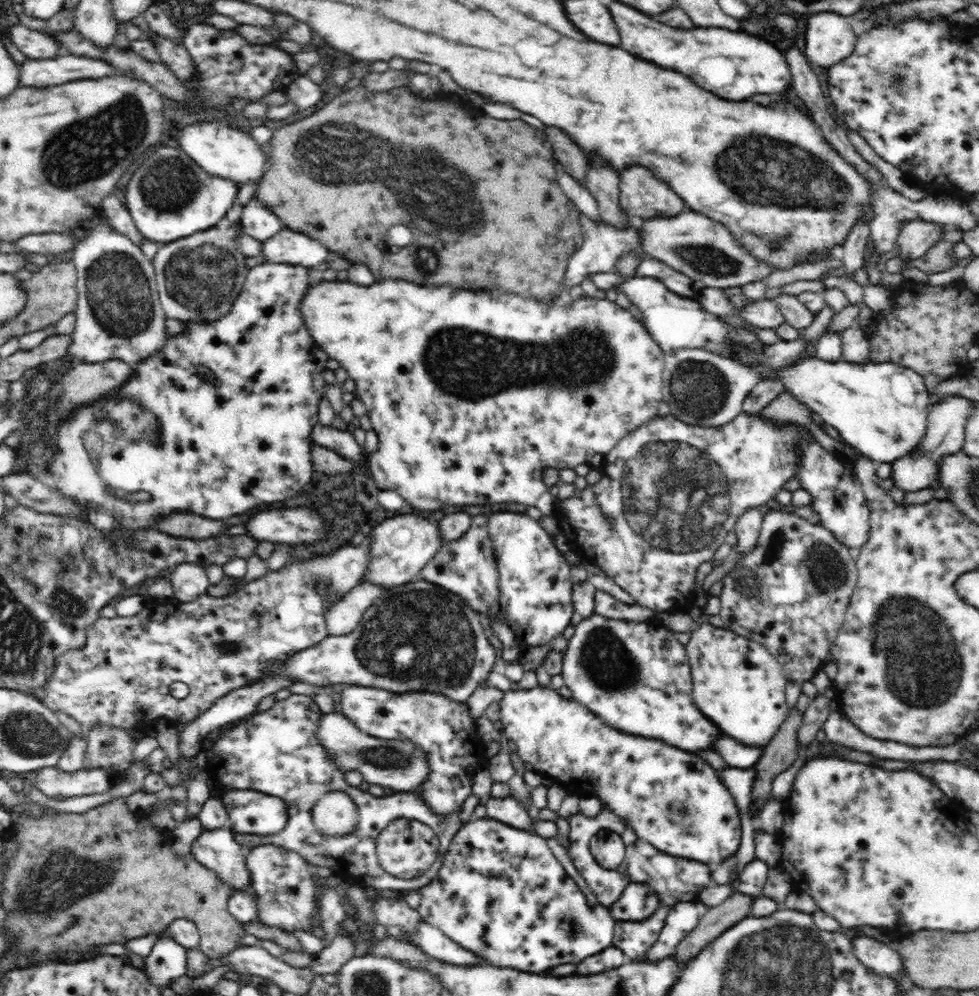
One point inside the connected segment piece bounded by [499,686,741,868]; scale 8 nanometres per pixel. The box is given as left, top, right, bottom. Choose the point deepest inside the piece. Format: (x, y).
(675, 801)

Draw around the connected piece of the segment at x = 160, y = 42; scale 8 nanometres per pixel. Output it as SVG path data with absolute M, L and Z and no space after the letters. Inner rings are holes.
M158 34L155 41L152 41L160 53L164 64L181 80L194 80L196 67L190 57L190 53L182 42L174 42L167 38L162 38Z

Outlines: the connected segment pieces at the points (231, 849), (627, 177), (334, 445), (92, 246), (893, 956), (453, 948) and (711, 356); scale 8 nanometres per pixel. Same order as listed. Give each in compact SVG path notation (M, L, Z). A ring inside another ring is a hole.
M203 830L190 853L202 866L214 871L220 881L256 897L246 863L248 851L236 843L232 830Z
M624 168L619 177L620 209L626 217L670 218L686 210L685 202L646 168Z
M318 423L312 428L312 440L315 444L335 451L351 463L360 465L365 463L360 445L356 443L353 433L349 433L349 431L341 431Z
M98 222L92 232L72 249L76 267L76 324L72 346L64 358L93 364L120 360L136 364L154 356L170 338L163 311L153 261L125 234L106 222Z
M858 936L852 939L852 947L856 958L876 974L899 978L904 969L901 956L892 950L890 944Z
M420 921L417 924L417 931L419 948L436 960L460 966L485 964L483 958L476 956L472 951L461 948L445 936L438 927Z
M826 330L816 345L806 343L802 333L799 340L780 340L778 343L766 345L758 366L754 368L706 350L696 348L678 350L675 354L665 356L661 391L663 402L668 404L669 414L690 426L704 428L724 426L743 412L743 403L751 391L765 380L764 376L768 372L780 371L792 365L804 354L804 350L808 350L808 346L815 346L816 359L828 363L839 362L843 354L841 336L840 333L828 333Z

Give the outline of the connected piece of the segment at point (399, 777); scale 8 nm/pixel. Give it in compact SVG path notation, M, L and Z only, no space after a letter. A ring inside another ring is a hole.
M340 711L322 714L316 737L342 771L358 770L362 774L364 786L379 784L397 792L414 793L430 774L428 759L414 742L374 738L354 726Z

